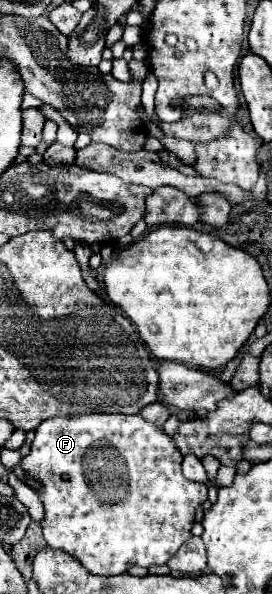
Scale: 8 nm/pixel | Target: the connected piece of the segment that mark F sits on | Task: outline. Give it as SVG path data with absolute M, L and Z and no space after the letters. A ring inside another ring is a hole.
M81 413L45 419L35 429L31 451L21 465L25 473L43 483L39 499L45 505L41 527L47 545L73 555L89 573L111 577L133 565L165 565L191 537L195 511L207 501L207 485L185 479L181 459L175 441L141 415Z

